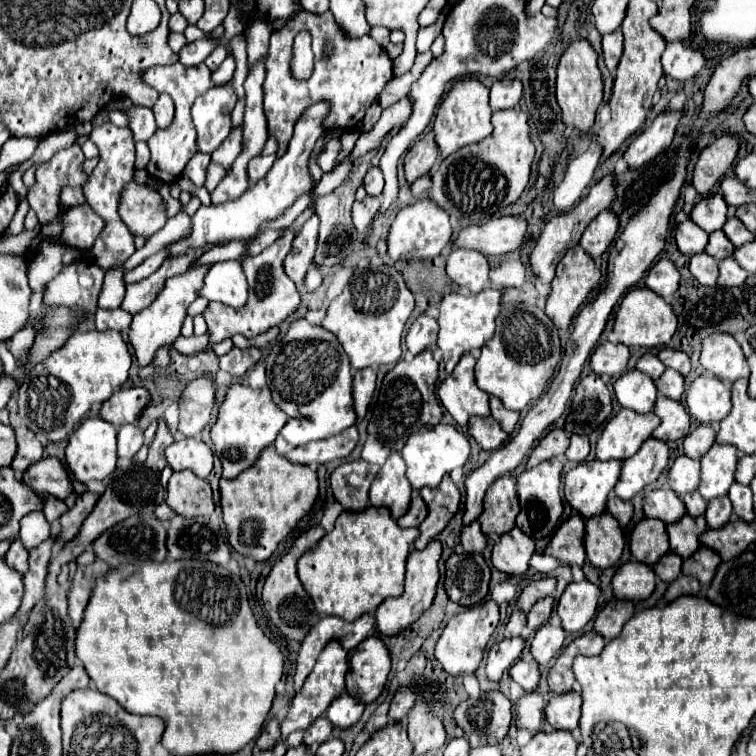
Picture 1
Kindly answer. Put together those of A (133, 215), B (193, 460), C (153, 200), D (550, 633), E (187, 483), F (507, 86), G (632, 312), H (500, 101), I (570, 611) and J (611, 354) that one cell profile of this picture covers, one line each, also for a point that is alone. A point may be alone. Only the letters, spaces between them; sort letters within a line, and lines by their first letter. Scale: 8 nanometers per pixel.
A C
B
D
E
F H
G
I
J

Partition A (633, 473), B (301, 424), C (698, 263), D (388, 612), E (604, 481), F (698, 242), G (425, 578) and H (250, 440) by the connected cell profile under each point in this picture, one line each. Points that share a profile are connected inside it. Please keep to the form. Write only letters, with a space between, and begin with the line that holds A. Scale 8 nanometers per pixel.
A
B
C
D G
E
F
H

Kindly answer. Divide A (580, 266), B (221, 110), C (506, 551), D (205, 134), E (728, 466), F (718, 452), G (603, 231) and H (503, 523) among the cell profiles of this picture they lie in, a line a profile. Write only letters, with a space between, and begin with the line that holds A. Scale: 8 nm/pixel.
A
B D
C
E F
G
H

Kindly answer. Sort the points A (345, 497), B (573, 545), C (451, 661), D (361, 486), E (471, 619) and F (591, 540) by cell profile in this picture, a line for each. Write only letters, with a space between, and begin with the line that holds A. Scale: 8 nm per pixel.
A D
B
C E
F

